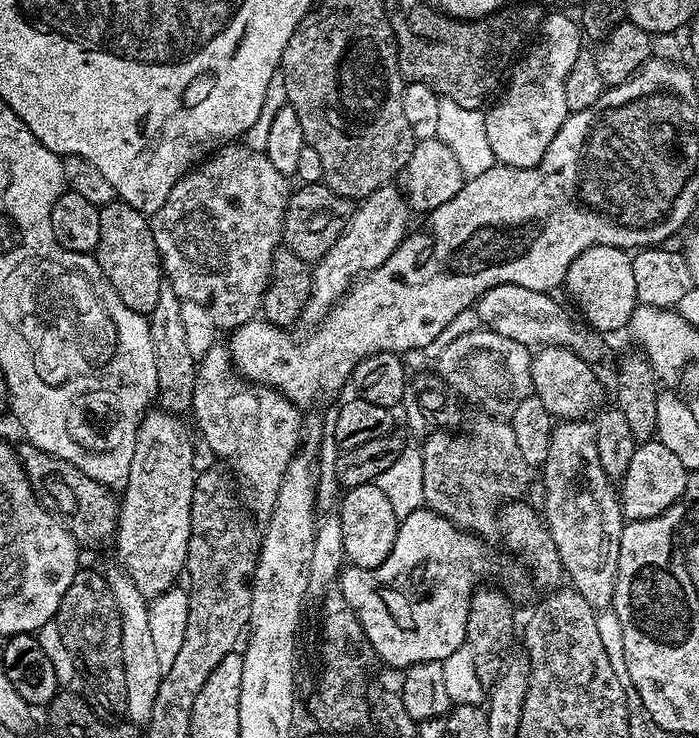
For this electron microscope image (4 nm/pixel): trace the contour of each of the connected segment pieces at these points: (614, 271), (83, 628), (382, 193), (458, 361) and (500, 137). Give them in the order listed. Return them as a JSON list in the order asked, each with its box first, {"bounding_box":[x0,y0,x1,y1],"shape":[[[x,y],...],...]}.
[{"bounding_box":[564,246,638,334],"shape":[[[592,246],[570,264],[564,288],[597,333],[607,334],[629,325],[638,305],[632,266],[632,256],[625,249],[614,246]]]},{"bounding_box":[55,571,126,722],"shape":[[[77,571],[74,582],[70,582],[70,590],[62,594],[60,608],[56,611],[55,623],[61,628],[62,639],[70,650],[78,680],[84,683],[82,695],[98,714],[100,720],[116,722],[126,713],[126,670],[122,666],[122,618],[118,614],[118,606],[114,602],[114,594],[108,589],[107,579],[96,572]]]},{"bounding_box":[302,186,410,322],"shape":[[[385,186],[374,190],[369,196],[363,197],[355,205],[355,212],[348,220],[341,236],[326,251],[324,257],[312,268],[312,286],[302,309],[303,319],[319,322],[323,320],[333,304],[352,287],[361,274],[373,272],[378,266],[394,254],[396,247],[401,244],[410,231],[408,214],[410,207],[402,195],[401,189]]]},{"bounding_box":[434,330,533,418],"shape":[[[479,330],[450,342],[450,346],[435,357],[434,368],[440,380],[457,397],[477,404],[482,408],[480,410],[492,418],[508,418],[518,402],[522,402],[522,398],[533,395],[532,358],[530,348],[514,342],[513,338],[489,330]]]},{"bounding_box":[484,11,582,168],"shape":[[[551,11],[545,15],[534,43],[527,49],[528,56],[526,52],[515,61],[510,79],[503,89],[504,97],[502,92],[499,99],[484,112],[486,139],[490,142],[490,150],[496,155],[499,163],[515,168],[533,168],[535,164],[542,162],[546,148],[550,146],[550,142],[554,142],[554,134],[562,130],[562,122],[566,122],[570,114],[566,106],[566,74],[570,74],[570,66],[574,66],[574,58],[578,58],[582,50],[580,40],[582,41],[582,29],[573,17],[571,20],[564,12]]]}]

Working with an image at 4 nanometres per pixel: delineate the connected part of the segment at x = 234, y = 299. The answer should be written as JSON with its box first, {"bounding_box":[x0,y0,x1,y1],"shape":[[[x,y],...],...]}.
{"bounding_box":[151,142,290,330],"shape":[[[232,142],[220,149],[219,152],[212,153],[203,162],[197,163],[181,180],[170,190],[170,198],[162,202],[162,210],[158,210],[151,217],[152,233],[154,242],[158,246],[158,254],[162,261],[162,276],[167,284],[180,295],[181,301],[189,300],[204,307],[215,327],[222,330],[235,330],[241,328],[246,322],[257,319],[264,302],[264,291],[268,288],[268,281],[272,275],[272,255],[276,249],[281,247],[284,212],[287,210],[290,195],[289,177],[284,176],[278,170],[274,170],[274,165],[270,158],[264,155],[263,151],[248,147],[244,142]]]}

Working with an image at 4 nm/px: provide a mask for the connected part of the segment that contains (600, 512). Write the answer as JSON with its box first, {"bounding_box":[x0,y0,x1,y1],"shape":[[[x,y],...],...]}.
{"bounding_box":[542,419,626,610],"shape":[[[591,419],[565,420],[557,423],[552,429],[550,438],[550,454],[542,466],[544,472],[544,508],[543,515],[550,534],[554,538],[554,546],[558,546],[558,558],[562,558],[564,575],[590,606],[597,610],[611,609],[614,598],[614,586],[618,574],[618,550],[622,542],[622,530],[626,523],[624,511],[620,509],[620,497],[613,477],[602,470],[602,462],[598,458],[598,442],[596,441],[596,425]]]}

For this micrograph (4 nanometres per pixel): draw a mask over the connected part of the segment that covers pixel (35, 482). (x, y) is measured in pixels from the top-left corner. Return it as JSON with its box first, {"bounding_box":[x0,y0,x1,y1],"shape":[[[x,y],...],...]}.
{"bounding_box":[16,444,120,545],"shape":[[[18,444],[16,456],[24,468],[34,488],[44,486],[56,502],[55,511],[66,521],[73,538],[81,545],[100,544],[103,540],[111,541],[116,535],[116,522],[120,515],[120,506],[115,493],[104,484],[87,478],[76,466],[65,459],[54,458],[53,455],[40,451],[33,444]]]}

